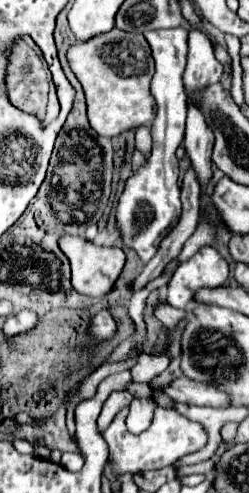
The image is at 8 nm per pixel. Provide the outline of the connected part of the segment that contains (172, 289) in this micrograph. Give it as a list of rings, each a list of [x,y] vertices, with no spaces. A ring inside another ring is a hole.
[[[202,247],[192,259],[182,263],[172,275],[166,297],[168,303],[176,309],[190,309],[190,303],[196,303],[196,293],[202,287],[222,287],[228,279],[226,259],[212,247]]]

